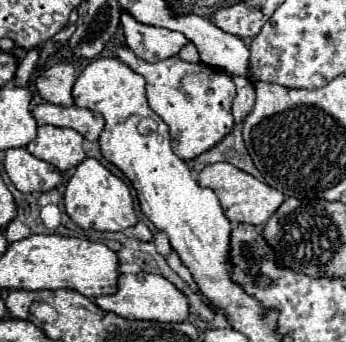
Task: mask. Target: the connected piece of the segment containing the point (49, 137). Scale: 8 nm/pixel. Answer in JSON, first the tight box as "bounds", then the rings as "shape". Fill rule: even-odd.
{"bounds":[28,125,86,171],"shape":[[[40,125],[36,139],[28,143],[28,151],[34,157],[52,163],[60,171],[68,171],[86,159],[82,141],[84,137],[74,129]]]}

